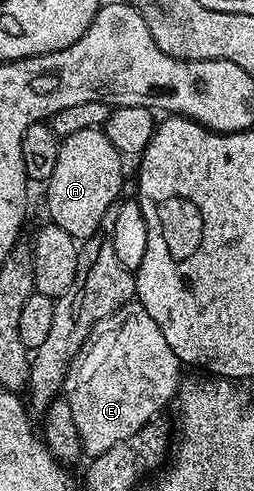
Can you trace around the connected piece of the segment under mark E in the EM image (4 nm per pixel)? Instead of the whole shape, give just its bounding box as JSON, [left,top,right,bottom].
[62,300,184,458]

